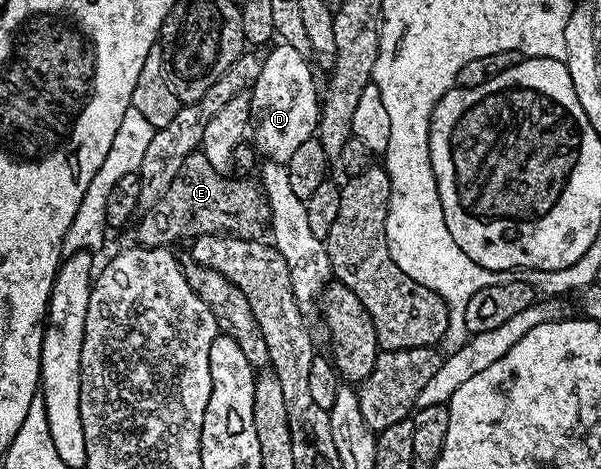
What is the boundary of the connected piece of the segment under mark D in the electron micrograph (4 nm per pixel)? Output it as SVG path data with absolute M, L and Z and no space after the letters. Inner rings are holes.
M277 44L269 50L263 72L259 72L259 80L255 80L251 88L251 134L257 137L256 149L262 155L269 154L265 156L272 161L288 163L303 140L314 137L319 117L319 86L317 90L312 69L314 67L306 55L290 46Z

